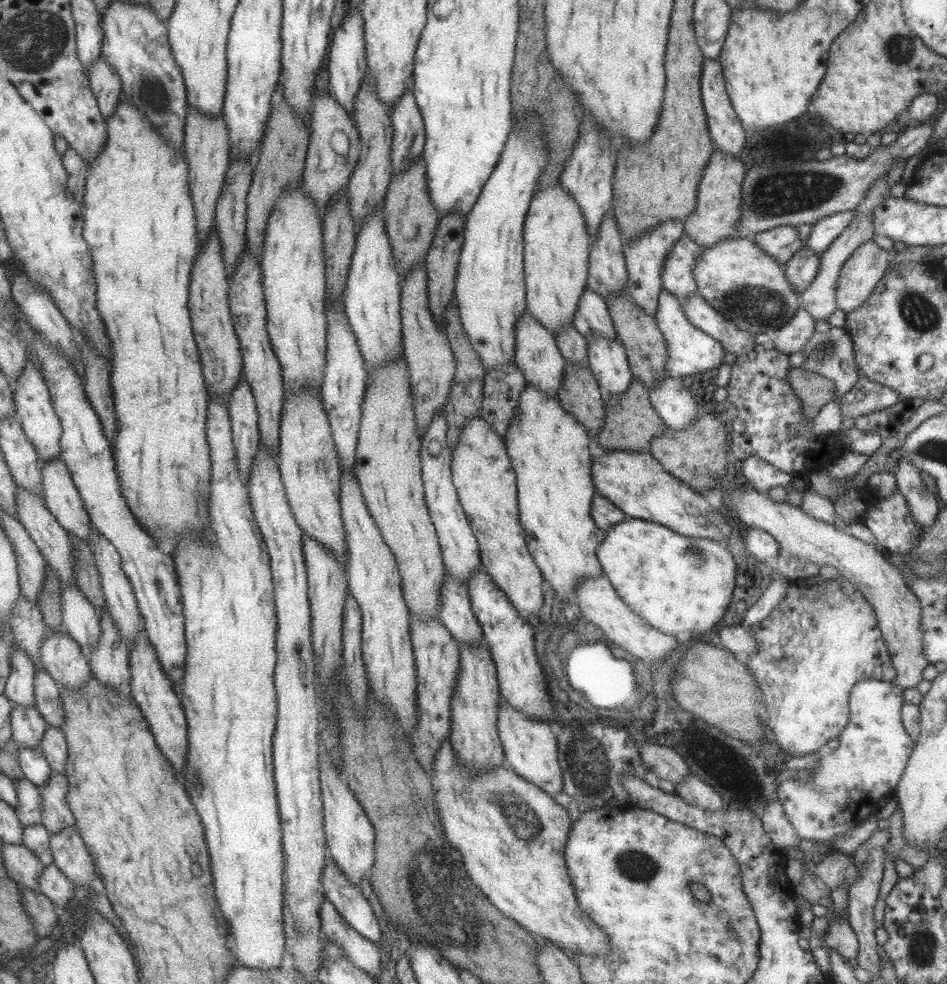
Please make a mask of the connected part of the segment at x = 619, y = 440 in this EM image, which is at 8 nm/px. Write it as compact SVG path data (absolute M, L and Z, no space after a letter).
M631 376L631 378L627 390L623 390L621 394L615 394L604 401L603 427L600 427L599 433L595 435L597 442L603 449L648 452L650 441L660 438L660 435L663 435L667 428L651 406L647 389L643 388L642 382L635 376Z

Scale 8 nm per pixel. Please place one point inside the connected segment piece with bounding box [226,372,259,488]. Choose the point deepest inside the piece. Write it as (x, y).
(243, 417)

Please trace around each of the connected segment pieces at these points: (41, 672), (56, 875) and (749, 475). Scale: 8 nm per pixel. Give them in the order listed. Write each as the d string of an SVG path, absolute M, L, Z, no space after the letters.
M35 669L33 676L34 707L47 725L61 728L64 714L63 702L59 696L61 688L44 669Z
M53 864L44 866L39 873L38 891L43 894L57 911L65 909L67 901L73 895L74 884L61 874L61 871Z
M748 456L741 462L743 476L755 491L767 492L773 487L785 488L789 483L795 483L795 475L784 473L764 462L761 458Z

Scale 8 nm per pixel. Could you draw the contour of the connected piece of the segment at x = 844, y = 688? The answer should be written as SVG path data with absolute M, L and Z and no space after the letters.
M819 575L805 578L797 578L789 580L787 583L787 591L781 602L771 610L769 616L757 624L748 627L751 631L751 637L755 639L755 652L747 656L745 666L753 673L755 684L760 689L762 695L762 703L766 710L764 715L765 725L771 729L774 734L775 743L785 750L790 756L798 757L807 753L822 752L825 743L832 738L837 738L839 732L849 721L848 696L850 688L860 680L875 679L882 681L892 681L895 678L896 672L891 664L889 653L881 638L881 632L878 630L877 619L871 605L863 598L859 589L855 588L851 582L839 576L838 579L821 579Z

